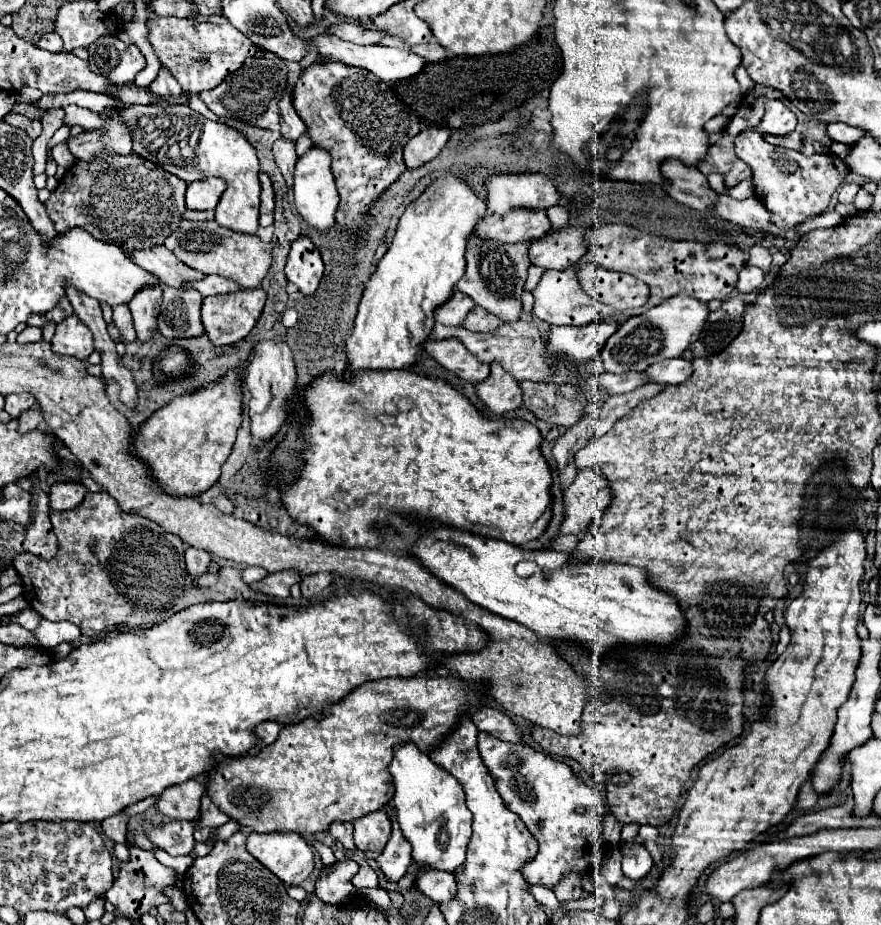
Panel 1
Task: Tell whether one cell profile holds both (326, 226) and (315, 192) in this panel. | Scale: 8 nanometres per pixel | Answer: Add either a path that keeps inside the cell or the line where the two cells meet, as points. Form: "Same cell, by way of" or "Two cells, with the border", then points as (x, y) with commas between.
Same cell, by way of (314, 208)

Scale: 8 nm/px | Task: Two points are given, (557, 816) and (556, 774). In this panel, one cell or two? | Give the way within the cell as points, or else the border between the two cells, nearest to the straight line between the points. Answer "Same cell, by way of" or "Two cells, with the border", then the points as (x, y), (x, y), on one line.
Same cell, by way of (558, 795)

